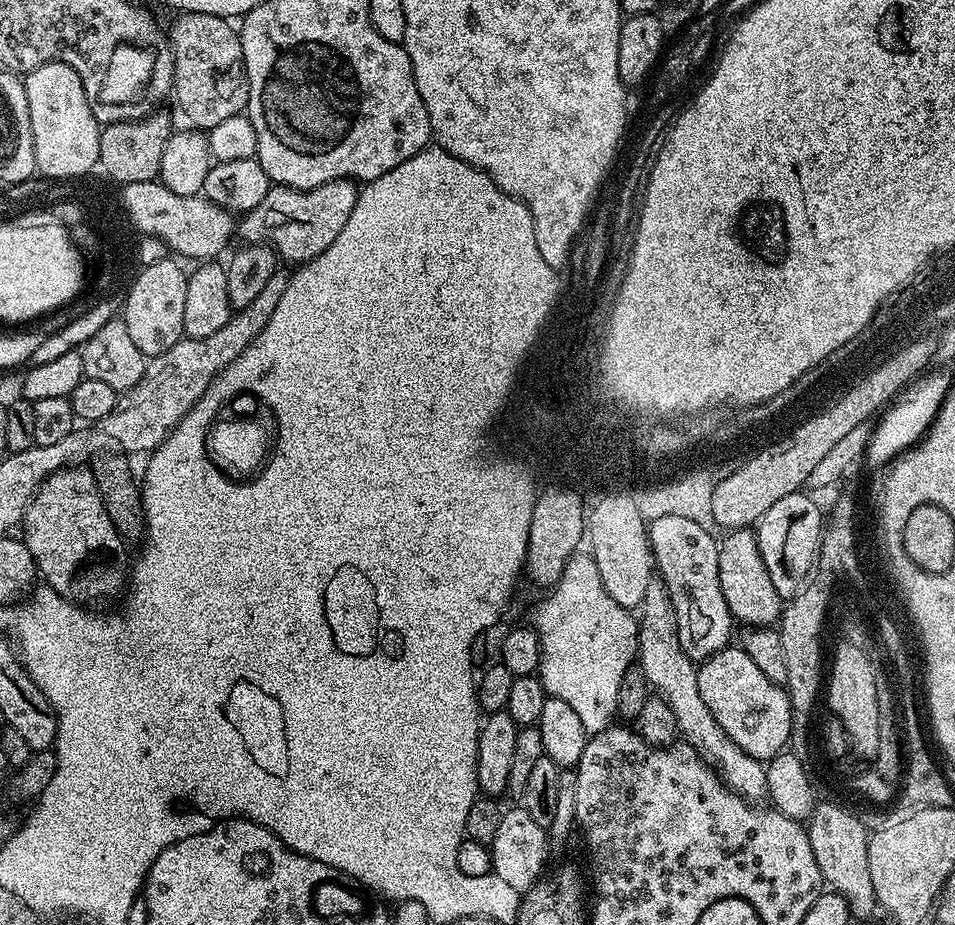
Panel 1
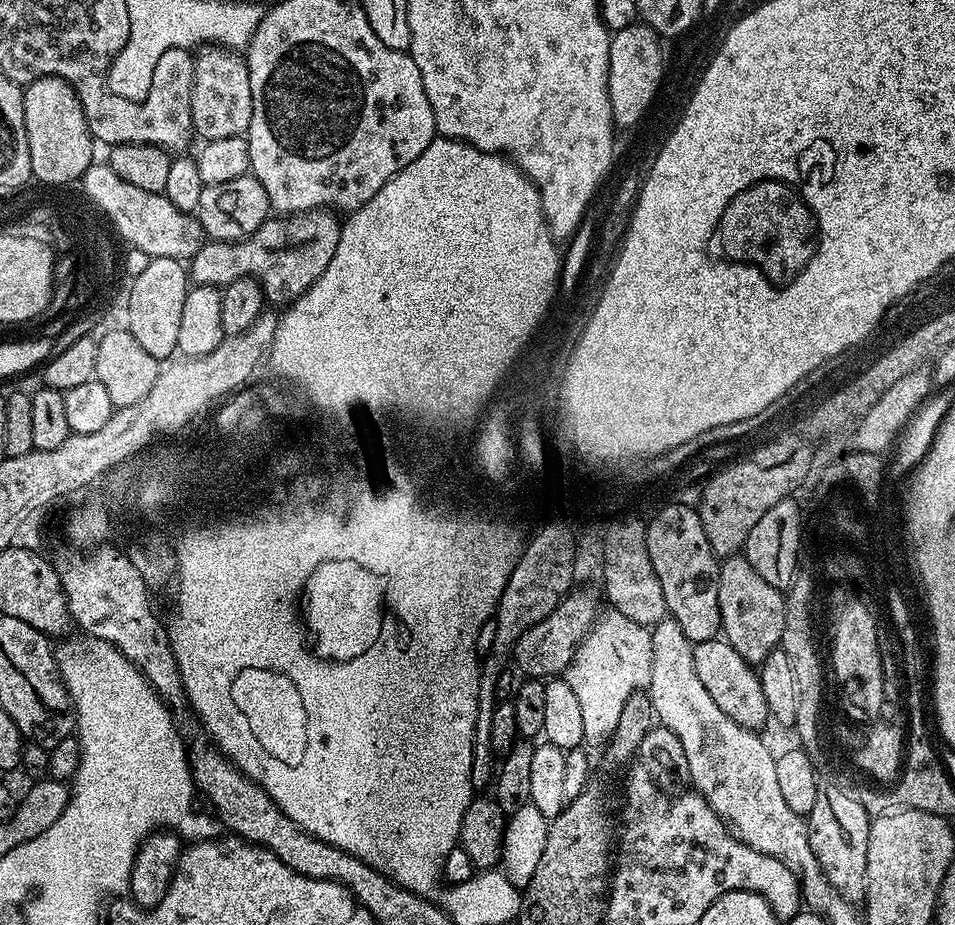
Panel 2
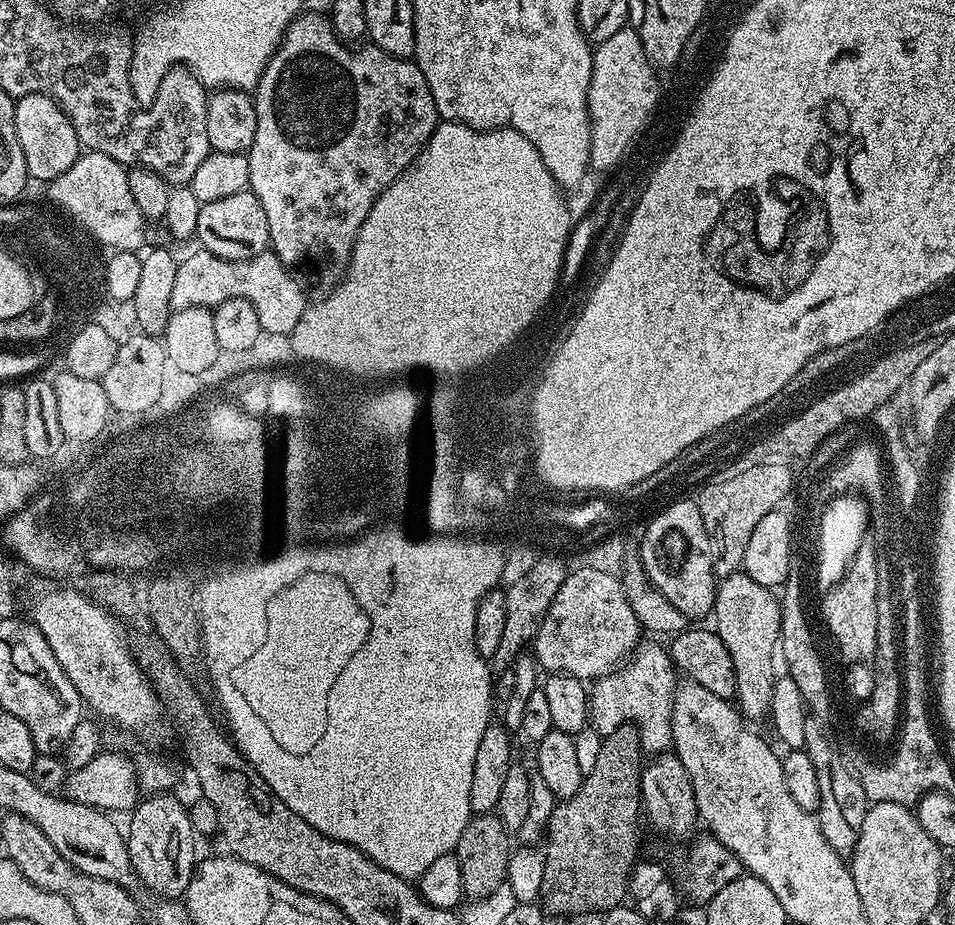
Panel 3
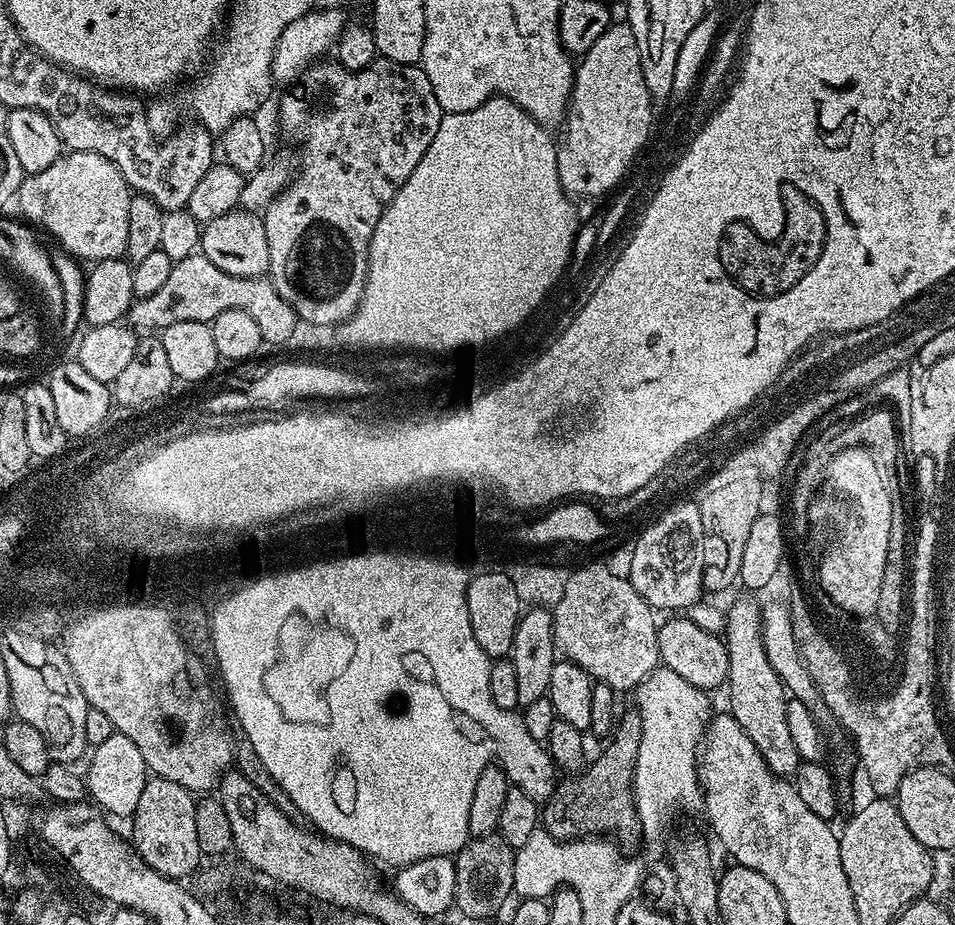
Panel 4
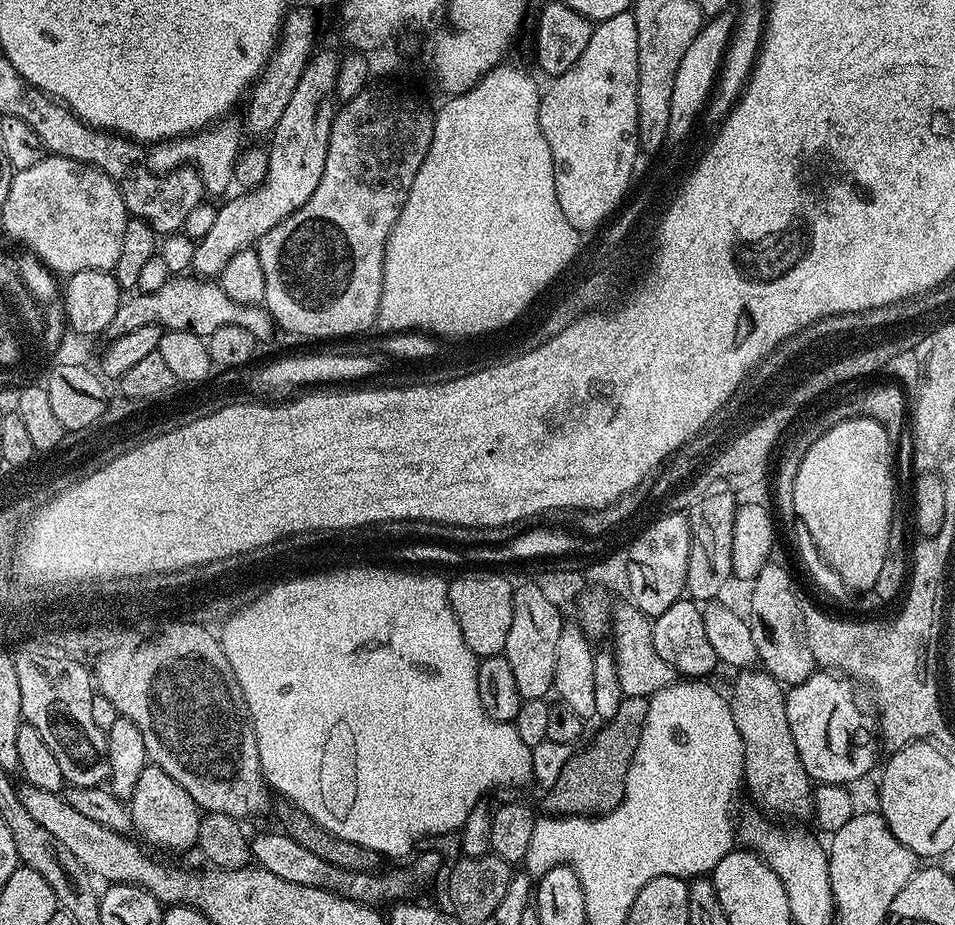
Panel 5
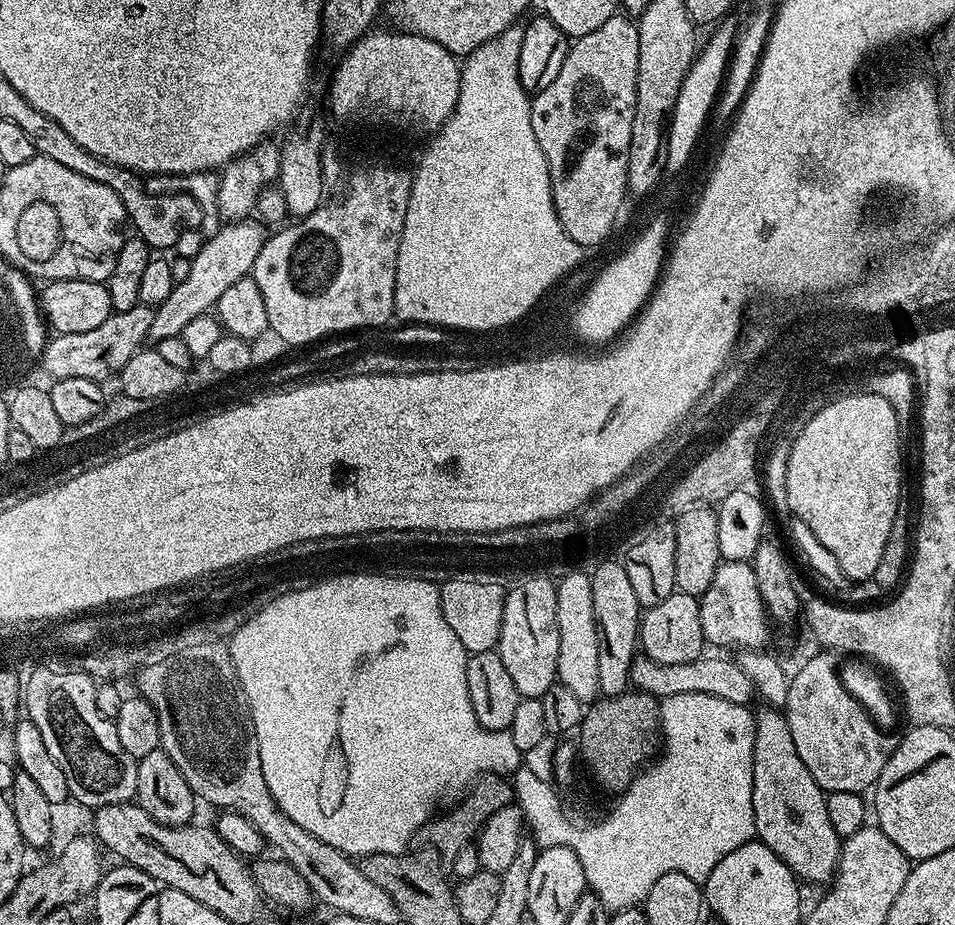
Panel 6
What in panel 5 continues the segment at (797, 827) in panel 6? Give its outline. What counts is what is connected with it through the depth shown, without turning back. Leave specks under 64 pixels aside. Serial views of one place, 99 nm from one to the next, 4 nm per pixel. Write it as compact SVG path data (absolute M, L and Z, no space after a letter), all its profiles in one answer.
M740 670L735 675L730 703L734 726L738 726L738 734L744 743L743 783L746 792L748 788L749 794L765 808L763 811L773 812L768 813L773 817L789 816L792 822L799 816L807 817L812 810L814 781L806 774L802 758L798 758L790 722L786 722L785 689L763 670Z

